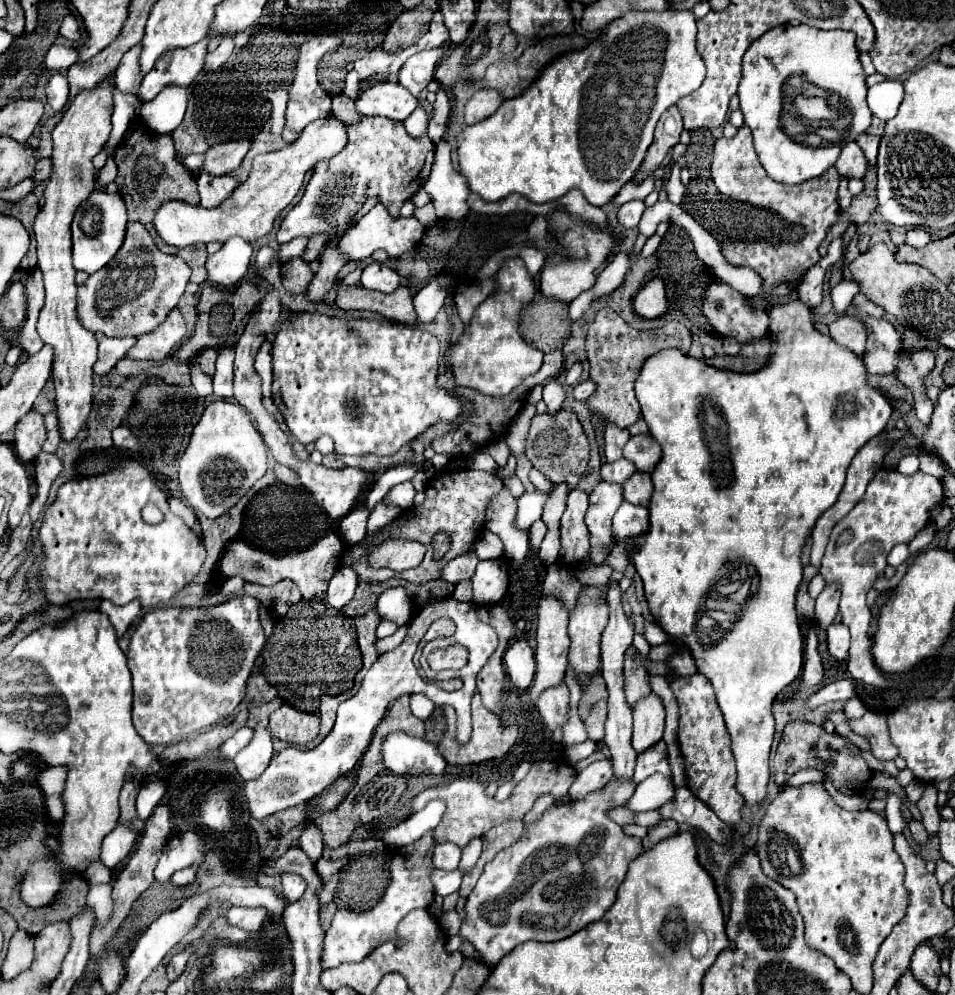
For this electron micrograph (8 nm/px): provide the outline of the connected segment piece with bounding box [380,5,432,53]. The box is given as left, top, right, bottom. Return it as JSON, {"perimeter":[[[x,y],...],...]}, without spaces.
{"perimeter":[[[418,5],[410,11],[404,11],[386,31],[384,43],[380,45],[380,49],[384,49],[386,53],[400,53],[406,47],[414,45],[426,31],[432,19],[432,11]]]}

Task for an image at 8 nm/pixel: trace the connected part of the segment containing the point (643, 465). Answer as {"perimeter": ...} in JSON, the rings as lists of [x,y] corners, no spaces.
{"perimeter":[[[636,435],[624,445],[624,457],[632,461],[638,471],[650,473],[660,461],[660,445],[650,435]]]}

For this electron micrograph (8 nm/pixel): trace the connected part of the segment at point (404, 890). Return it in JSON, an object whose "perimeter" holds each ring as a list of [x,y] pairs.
{"perimeter":[[[426,833],[416,843],[396,849],[392,859],[392,881],[388,883],[388,889],[384,891],[384,897],[380,897],[380,905],[376,909],[368,909],[368,913],[348,913],[348,909],[338,909],[334,915],[334,921],[330,923],[326,937],[324,937],[324,949],[322,949],[322,969],[336,967],[344,961],[362,961],[382,943],[396,943],[396,947],[404,947],[404,941],[396,935],[396,927],[402,921],[404,915],[408,915],[416,907],[428,907],[434,897],[434,885],[430,881],[432,871],[432,851],[434,851],[432,833]]]}

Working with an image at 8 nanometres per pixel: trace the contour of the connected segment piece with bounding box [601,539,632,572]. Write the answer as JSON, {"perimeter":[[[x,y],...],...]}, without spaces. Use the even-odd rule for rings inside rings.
{"perimeter":[[[632,540],[617,542],[608,555],[608,559],[601,566],[610,566],[613,570],[624,572],[628,565],[628,549],[631,547]]]}

